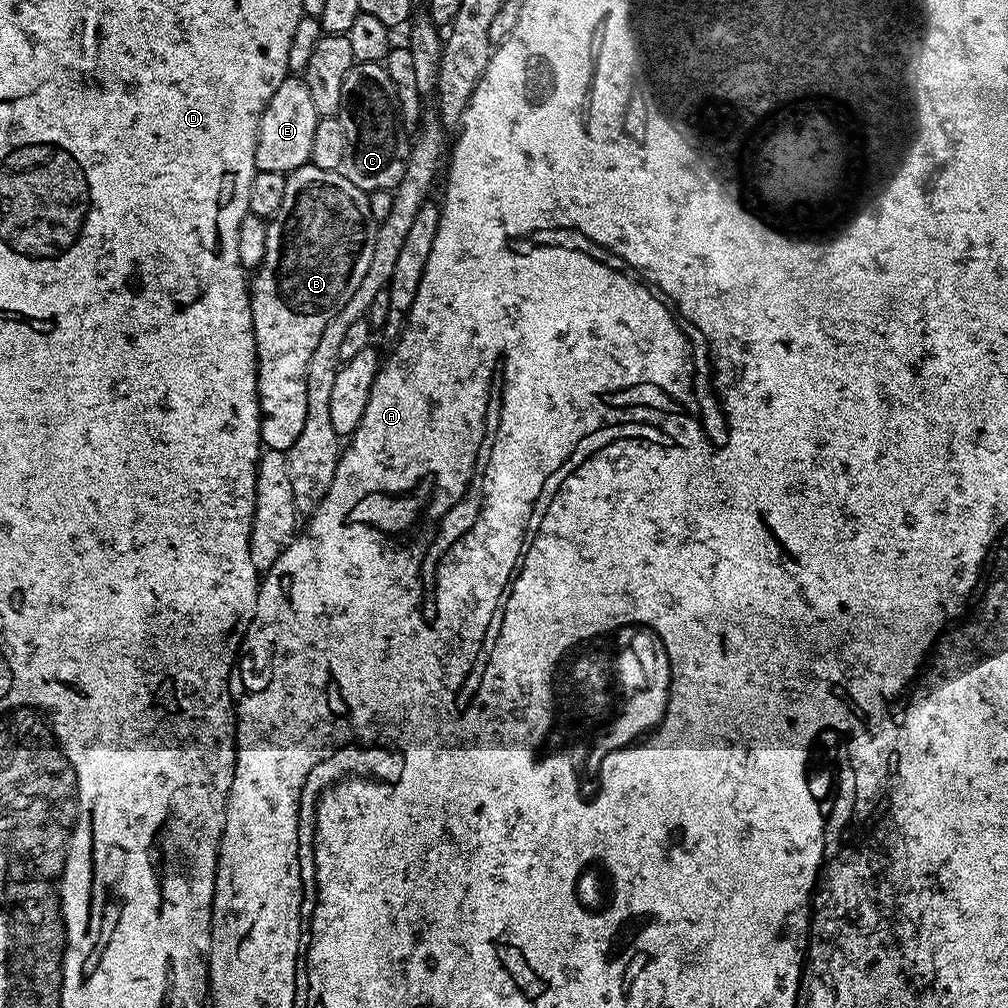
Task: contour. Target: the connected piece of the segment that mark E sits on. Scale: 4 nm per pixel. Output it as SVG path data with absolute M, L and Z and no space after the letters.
M290 74L274 90L274 98L265 106L258 126L256 143L256 171L289 173L310 161L310 146L314 146L314 130L320 116L314 110L308 84L299 75Z

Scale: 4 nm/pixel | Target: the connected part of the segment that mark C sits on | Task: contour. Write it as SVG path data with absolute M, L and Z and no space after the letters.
M353 63L342 82L338 115L342 130L346 130L344 176L366 193L395 190L398 182L402 182L402 174L406 174L410 140L404 137L406 132L400 119L400 99L383 63Z

